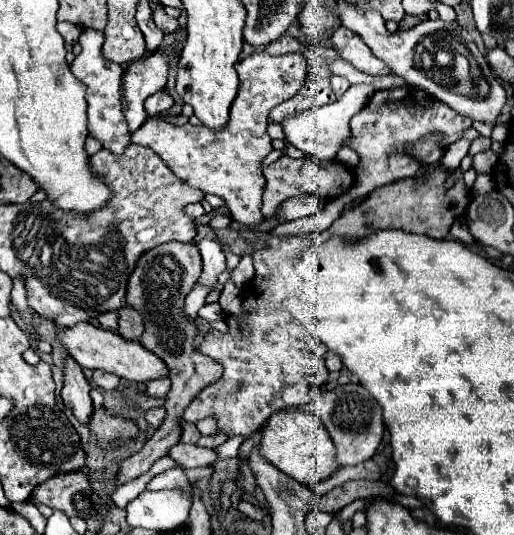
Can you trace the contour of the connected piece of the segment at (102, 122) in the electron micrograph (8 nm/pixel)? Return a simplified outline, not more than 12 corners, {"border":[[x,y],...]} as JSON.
{"border":[[84,28],[72,74],[88,86],[88,136],[124,154],[124,68],[104,58],[104,34]]}

